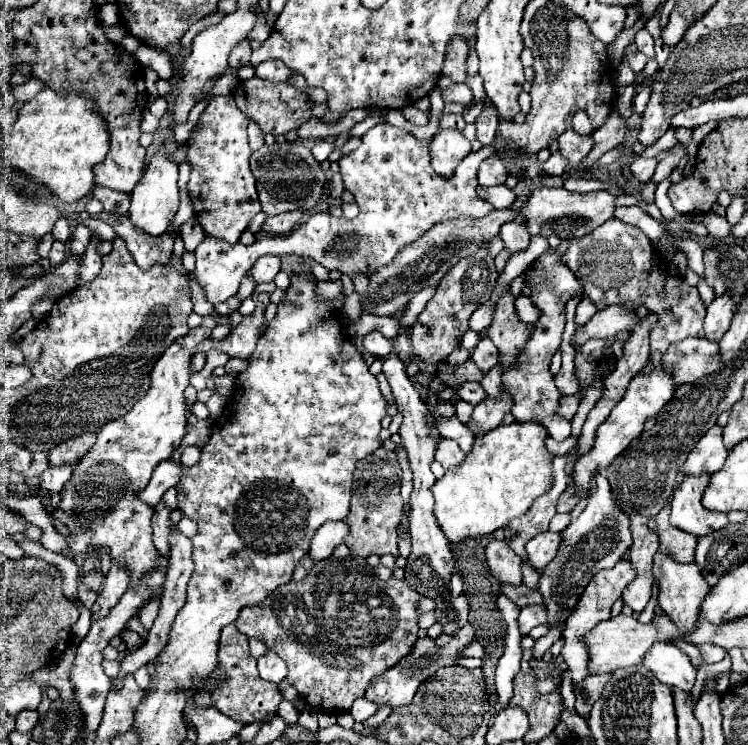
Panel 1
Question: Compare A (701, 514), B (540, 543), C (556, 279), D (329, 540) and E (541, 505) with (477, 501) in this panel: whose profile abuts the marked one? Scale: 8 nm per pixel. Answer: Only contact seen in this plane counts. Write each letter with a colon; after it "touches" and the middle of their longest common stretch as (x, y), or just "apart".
A: apart
B: apart
C: touches (537, 423)
D: apart
E: touches (536, 497)

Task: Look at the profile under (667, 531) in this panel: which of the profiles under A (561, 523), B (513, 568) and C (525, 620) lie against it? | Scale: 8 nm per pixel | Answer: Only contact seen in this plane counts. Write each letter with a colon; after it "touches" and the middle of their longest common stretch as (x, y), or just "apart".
A: apart
B: apart
C: apart

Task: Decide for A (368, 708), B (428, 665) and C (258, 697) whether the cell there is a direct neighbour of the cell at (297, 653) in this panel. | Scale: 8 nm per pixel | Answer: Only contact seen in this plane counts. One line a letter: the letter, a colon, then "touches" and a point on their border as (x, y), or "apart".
A: touches (354, 701)
B: touches (391, 666)
C: touches (240, 631)

